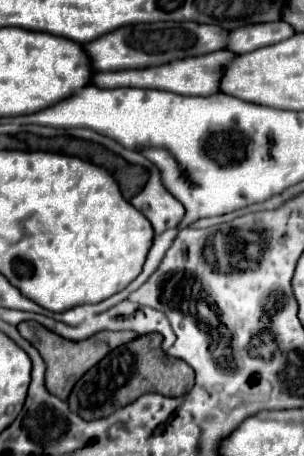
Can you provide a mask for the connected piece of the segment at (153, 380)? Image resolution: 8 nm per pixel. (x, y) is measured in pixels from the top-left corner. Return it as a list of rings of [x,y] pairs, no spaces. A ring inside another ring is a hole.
[[[150,333],[110,351],[74,385],[68,399],[70,411],[78,413],[82,419],[98,419],[114,413],[118,407],[136,401],[142,393],[154,391],[168,397],[188,393],[194,387],[194,373],[190,373],[190,367],[186,369],[186,363],[182,359],[168,357],[162,351],[160,343],[162,337],[158,333]]]

